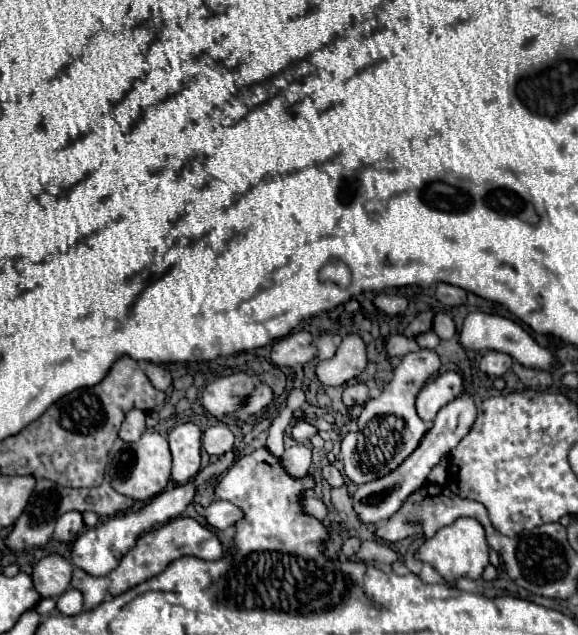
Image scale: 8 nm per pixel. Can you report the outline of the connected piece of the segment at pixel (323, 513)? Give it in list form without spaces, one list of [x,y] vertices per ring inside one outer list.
[[[316,497],[302,499],[302,509],[304,509],[306,515],[312,515],[312,517],[316,517],[320,521],[328,517],[328,507],[320,499],[316,499]]]

